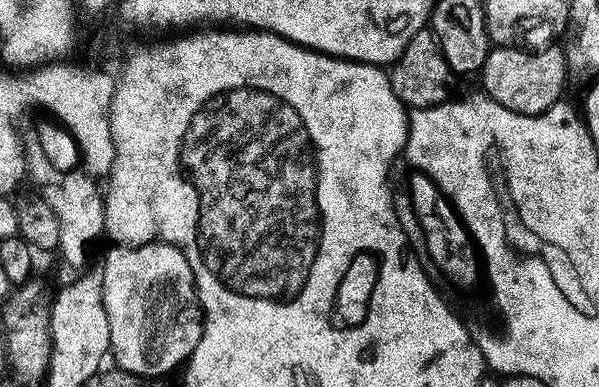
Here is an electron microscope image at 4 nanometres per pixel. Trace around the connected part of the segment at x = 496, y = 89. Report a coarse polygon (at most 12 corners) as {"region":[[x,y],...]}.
{"region":[[497,46],[484,95],[520,116],[566,99],[566,53]]}

